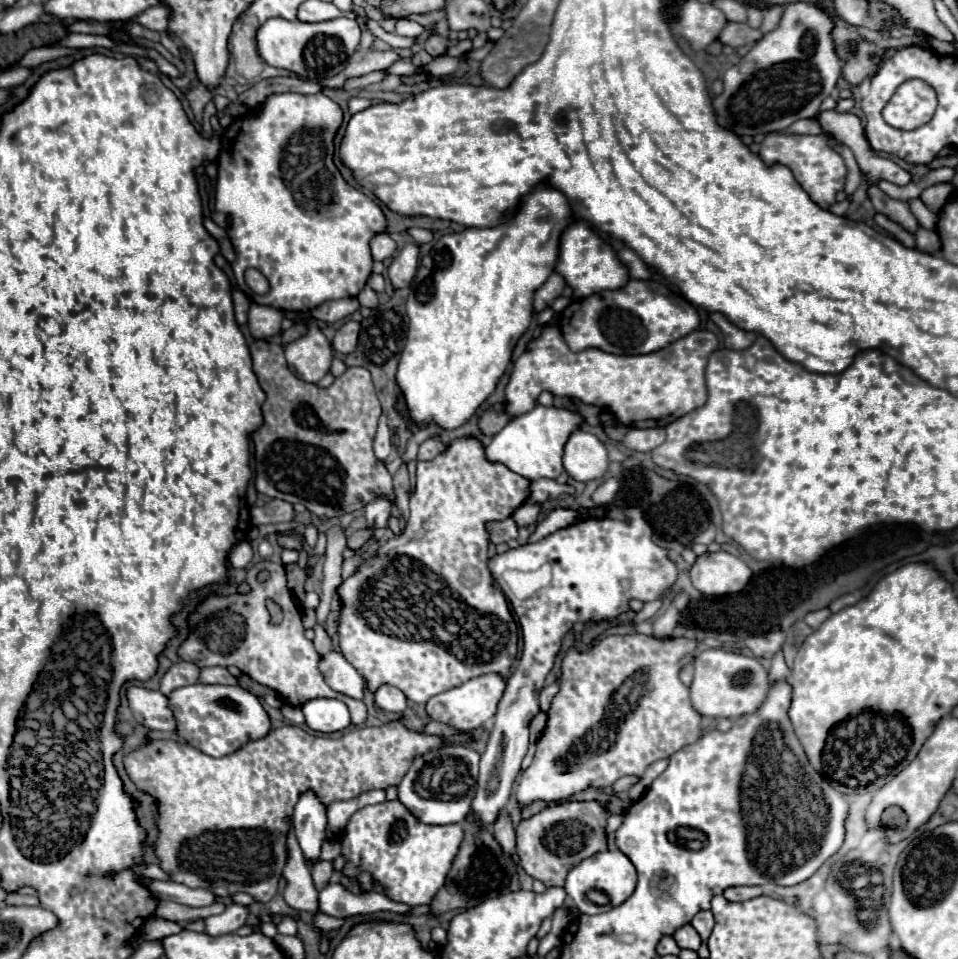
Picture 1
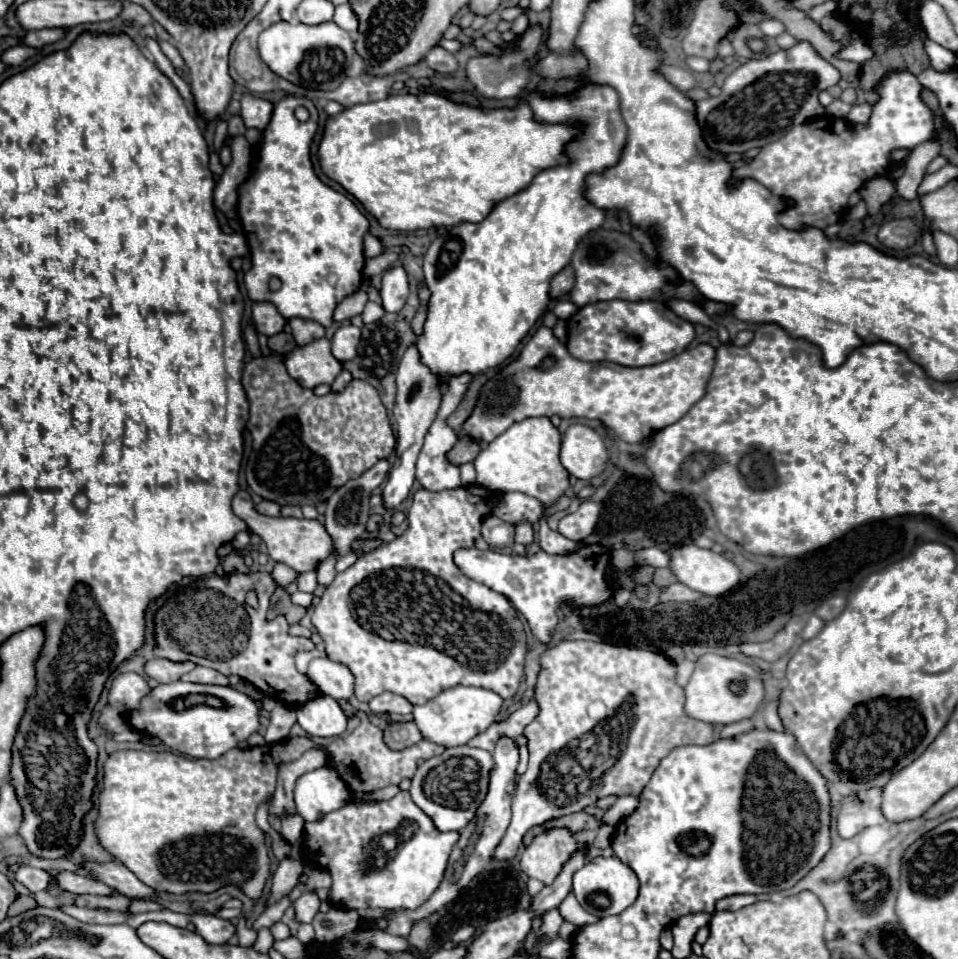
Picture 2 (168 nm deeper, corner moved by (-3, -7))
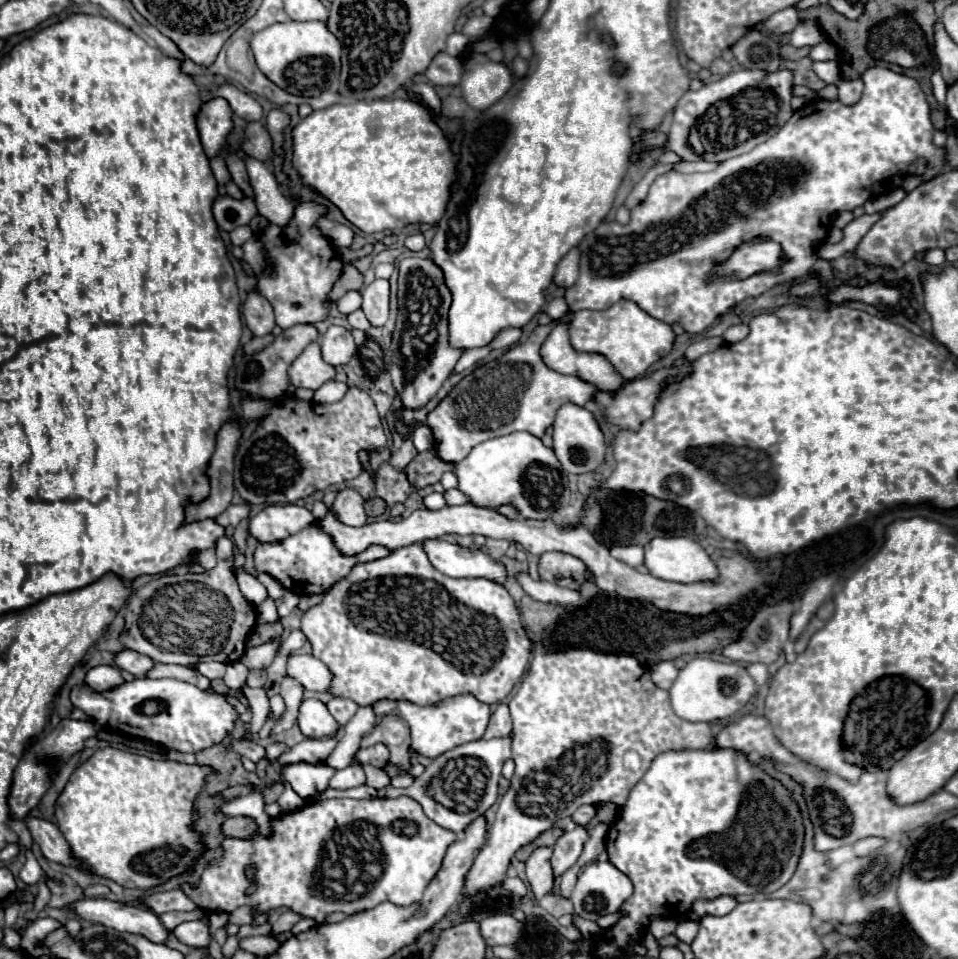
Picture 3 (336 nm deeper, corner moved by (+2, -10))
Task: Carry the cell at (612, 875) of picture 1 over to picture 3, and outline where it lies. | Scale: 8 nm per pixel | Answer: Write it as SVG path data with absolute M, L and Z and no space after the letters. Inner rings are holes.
M594 861L580 871L572 903L580 917L596 921L602 915L616 913L630 895L632 885L622 871L614 869L610 861Z

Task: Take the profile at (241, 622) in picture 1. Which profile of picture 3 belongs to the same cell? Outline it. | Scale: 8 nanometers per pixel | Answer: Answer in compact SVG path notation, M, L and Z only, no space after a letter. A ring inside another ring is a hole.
M232 539L216 541L216 557L218 565L206 573L162 575L136 591L126 609L126 631L120 637L124 647L168 665L238 661L246 635L256 625L256 607L238 589Z

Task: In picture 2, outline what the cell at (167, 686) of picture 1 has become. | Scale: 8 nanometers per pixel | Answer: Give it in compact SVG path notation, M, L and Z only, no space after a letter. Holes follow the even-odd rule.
M153 658L153 660L147 660L147 662L145 662L143 670L145 670L147 676L155 678L157 682L167 684L167 682L175 682L175 680L179 680L181 674L191 672L193 666L191 666L191 662L177 664L177 662L165 660L165 658Z

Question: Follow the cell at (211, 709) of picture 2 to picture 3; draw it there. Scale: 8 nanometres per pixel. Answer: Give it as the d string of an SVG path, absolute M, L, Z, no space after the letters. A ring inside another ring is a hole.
M134 679L106 693L98 693L88 685L74 687L70 695L72 703L90 715L98 725L128 733L134 737L160 743L170 751L180 753L200 753L208 747L222 743L234 729L238 721L238 711L228 703L226 695L202 691L190 683L178 679ZM158 701L158 713L146 713L146 705Z

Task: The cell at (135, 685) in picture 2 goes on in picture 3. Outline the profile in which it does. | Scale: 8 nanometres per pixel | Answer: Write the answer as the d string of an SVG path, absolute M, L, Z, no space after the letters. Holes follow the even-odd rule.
M100 665L100 667L94 667L88 671L86 675L86 683L92 687L92 689L114 689L114 685L122 685L124 677L120 675L120 669L118 667L110 667L110 665Z

